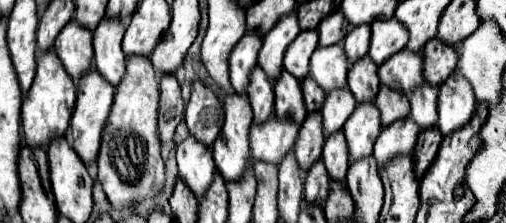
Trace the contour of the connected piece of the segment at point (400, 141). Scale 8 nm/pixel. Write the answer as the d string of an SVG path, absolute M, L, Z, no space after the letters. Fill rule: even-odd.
M410 116L384 126L374 142L374 158L378 160L378 166L386 164L392 156L410 154L416 144L418 132L420 128Z

